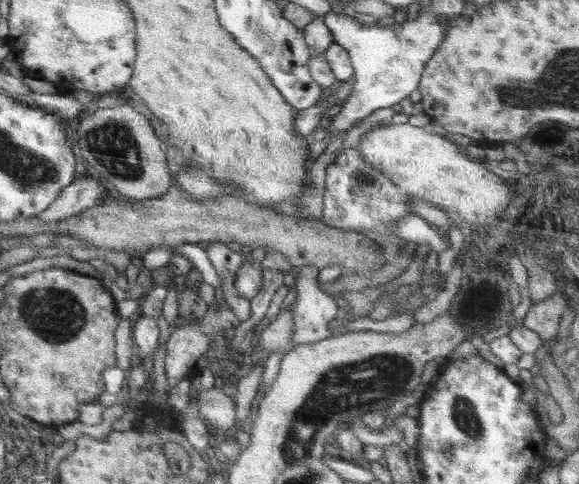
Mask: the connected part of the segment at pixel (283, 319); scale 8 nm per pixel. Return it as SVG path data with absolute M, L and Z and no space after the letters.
M293 305L286 308L284 312L278 314L276 321L270 323L266 330L259 336L259 341L254 348L264 349L263 352L269 353L281 351L288 353L288 351L296 348L293 346L291 339L293 339L294 325L292 320Z

